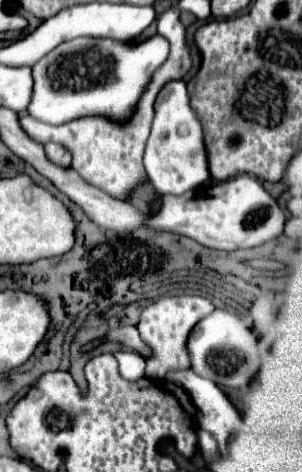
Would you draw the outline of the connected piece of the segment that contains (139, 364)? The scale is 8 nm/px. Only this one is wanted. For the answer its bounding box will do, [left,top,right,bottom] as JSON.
[114,351,144,381]

